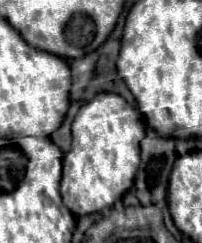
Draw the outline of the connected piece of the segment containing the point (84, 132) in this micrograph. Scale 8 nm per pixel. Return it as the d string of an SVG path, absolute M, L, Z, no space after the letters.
M97 93L89 103L81 105L71 125L71 135L73 135L71 151L63 157L61 197L63 205L73 215L79 217L111 207L133 187L133 177L139 167L139 141L145 137L145 125L141 121L139 111L135 111L123 97L119 97L117 93Z

